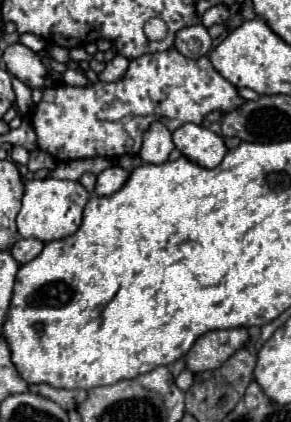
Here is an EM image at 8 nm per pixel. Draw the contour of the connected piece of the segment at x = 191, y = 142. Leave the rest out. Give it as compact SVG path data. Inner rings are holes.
M184 124L172 134L174 146L192 162L214 168L222 162L228 148L224 144L224 138L214 134L212 130L198 126L198 124Z

